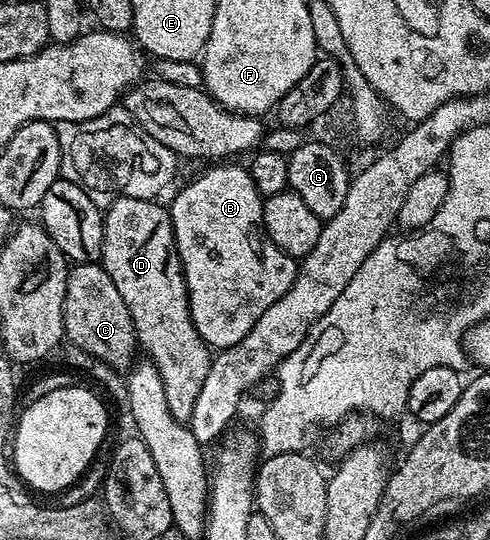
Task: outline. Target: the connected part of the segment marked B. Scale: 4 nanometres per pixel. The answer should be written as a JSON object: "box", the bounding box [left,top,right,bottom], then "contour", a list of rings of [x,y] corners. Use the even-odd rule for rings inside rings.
{"box":[168,162,298,350],"contour":[[[218,162],[207,172],[202,172],[191,184],[186,184],[168,204],[174,245],[182,263],[182,273],[186,279],[186,297],[190,303],[192,322],[200,338],[209,344],[211,349],[221,350],[236,346],[256,326],[260,314],[272,306],[292,286],[298,273],[295,257],[284,254],[271,242],[262,227],[263,196],[256,190],[250,177],[249,167],[236,162]]]}

